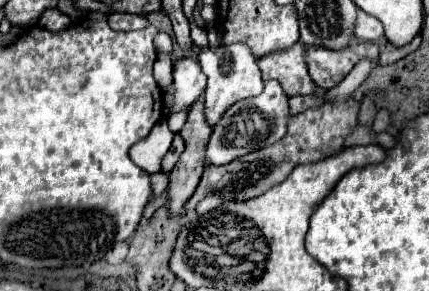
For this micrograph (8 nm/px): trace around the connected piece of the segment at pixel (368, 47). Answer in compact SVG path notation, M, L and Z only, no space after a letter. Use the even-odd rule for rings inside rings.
M354 38L346 50L326 50L318 46L306 48L306 62L308 72L316 86L328 90L334 88L344 80L344 76L364 58L372 60L372 64L378 64L380 48L374 42L362 42ZM314 48L314 50L312 50Z

